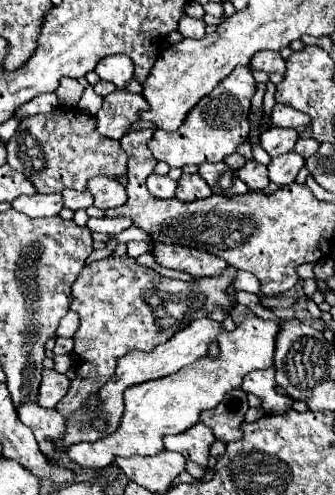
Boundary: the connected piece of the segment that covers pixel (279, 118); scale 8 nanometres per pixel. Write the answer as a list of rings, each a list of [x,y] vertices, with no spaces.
[[[275,104],[271,110],[271,124],[273,126],[283,126],[283,128],[301,128],[307,126],[311,122],[311,118],[307,118],[307,114],[295,110],[295,108],[285,108]]]

